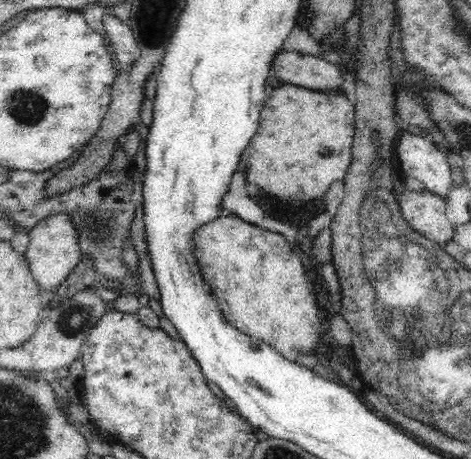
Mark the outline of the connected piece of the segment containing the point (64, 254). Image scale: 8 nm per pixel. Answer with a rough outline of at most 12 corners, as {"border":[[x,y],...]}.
{"border":[[69,215],[27,232],[25,258],[43,292],[54,292],[82,256]]}

